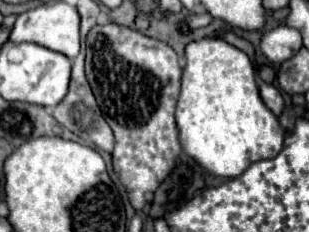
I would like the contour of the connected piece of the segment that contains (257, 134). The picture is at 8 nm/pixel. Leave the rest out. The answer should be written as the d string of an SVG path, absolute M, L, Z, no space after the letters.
M203 38L185 48L185 70L175 110L179 142L187 156L191 156L205 172L223 178L239 176L249 164L265 158L275 158L283 146L283 128L277 116L263 104L259 86L255 82L255 68L245 52L227 44L221 38Z

